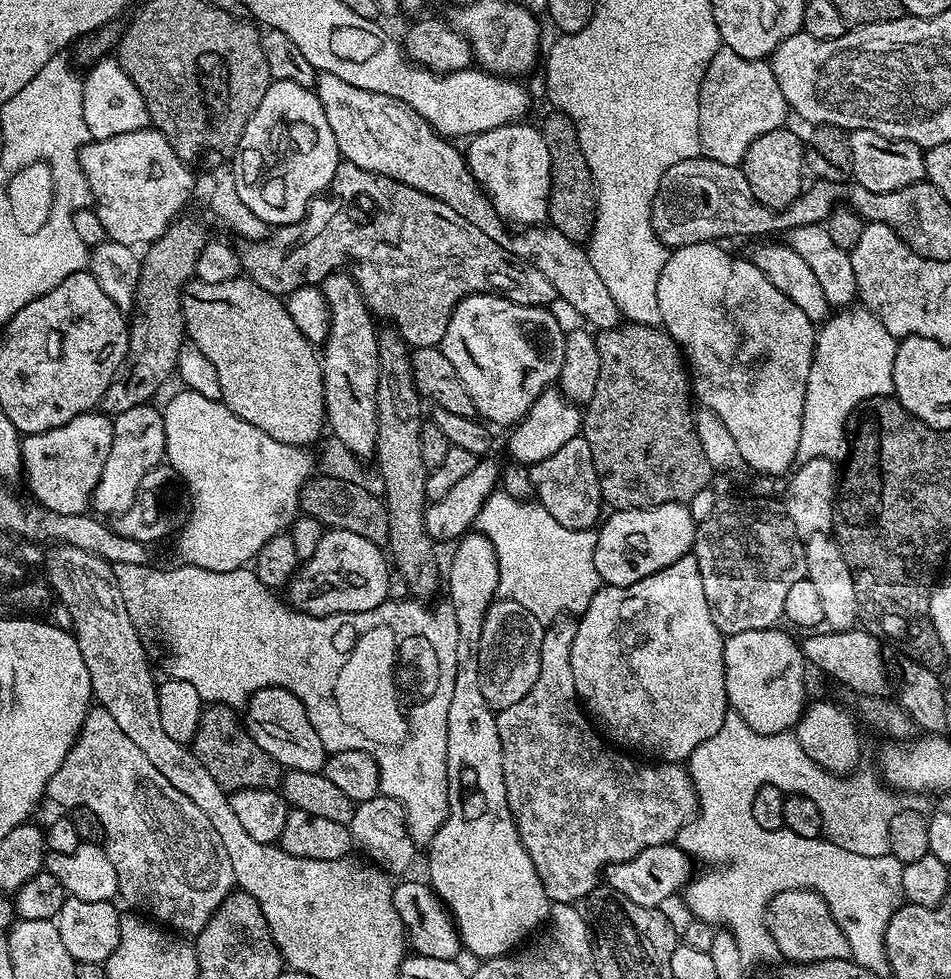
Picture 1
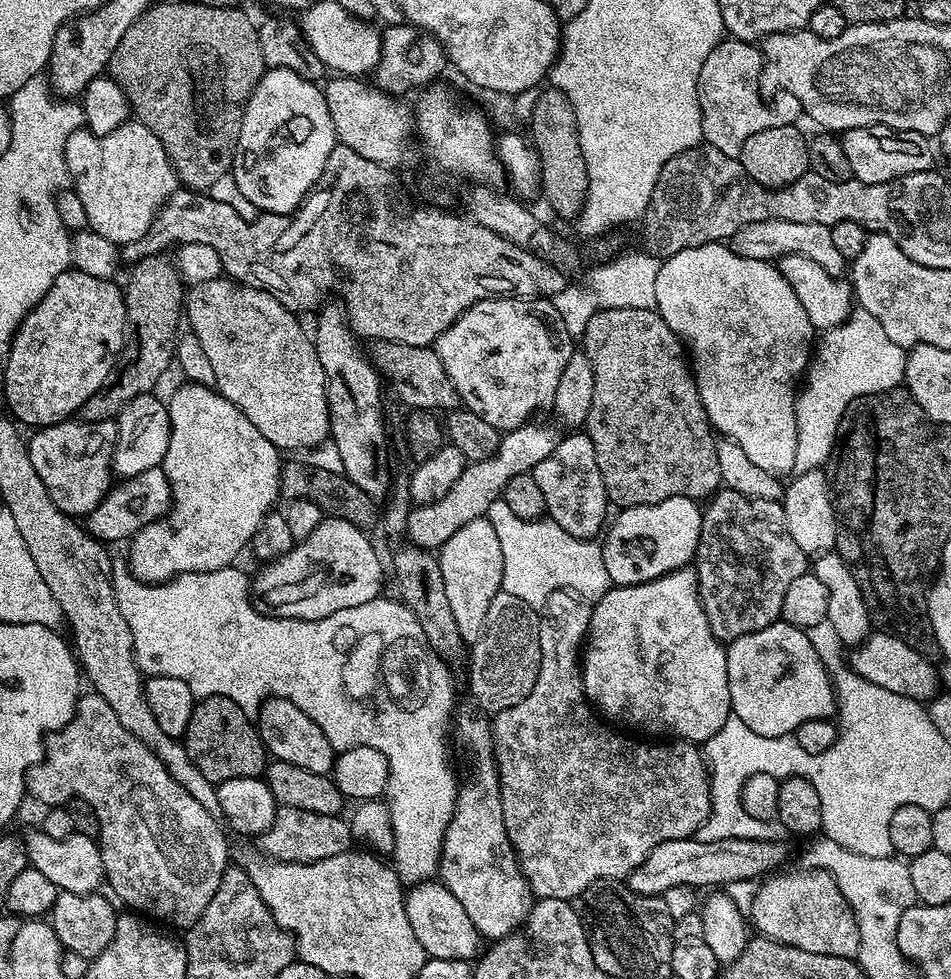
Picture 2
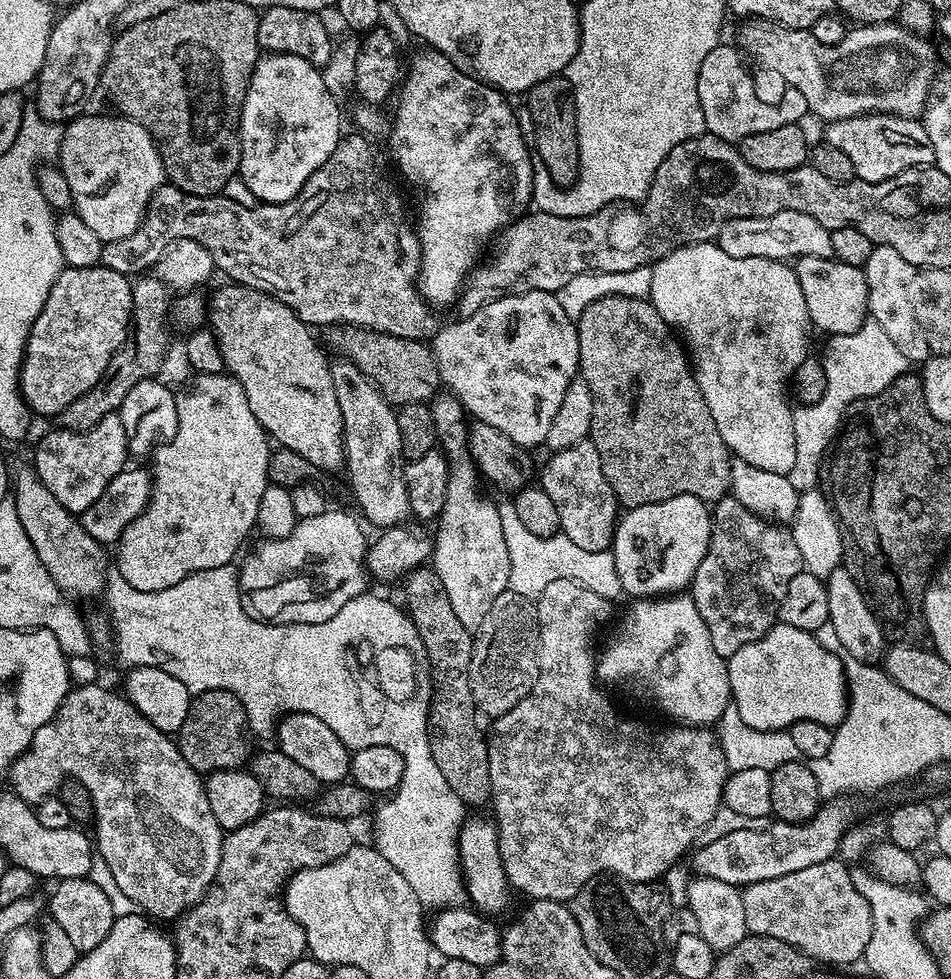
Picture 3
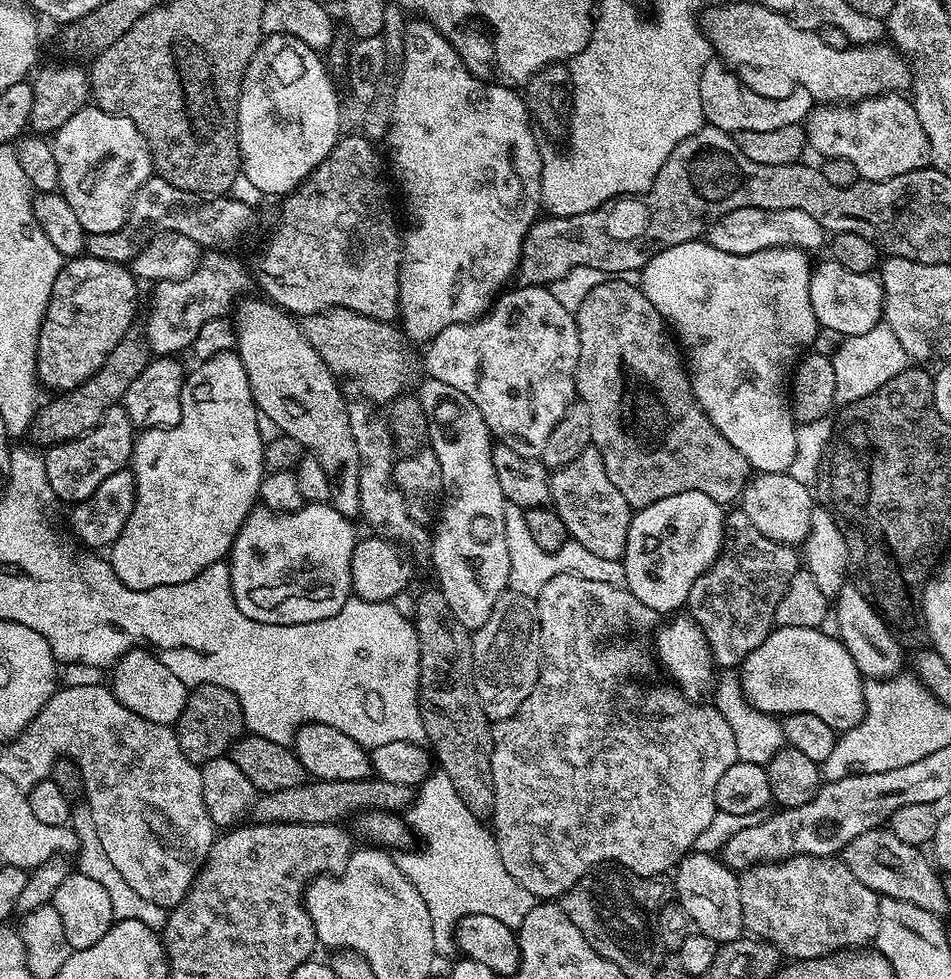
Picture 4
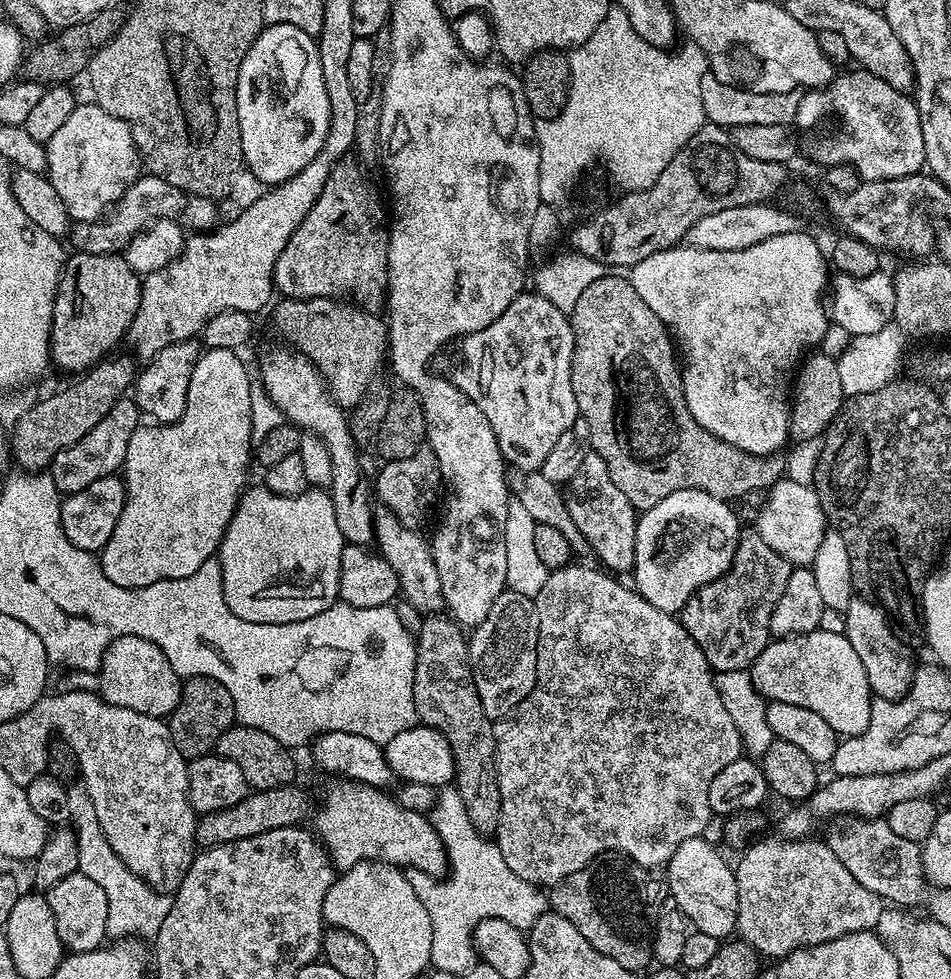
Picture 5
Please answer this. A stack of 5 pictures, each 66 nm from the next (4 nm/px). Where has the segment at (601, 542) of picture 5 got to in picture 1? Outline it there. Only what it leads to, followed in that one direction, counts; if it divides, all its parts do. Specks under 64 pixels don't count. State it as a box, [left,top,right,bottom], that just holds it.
[529,435,601,532]

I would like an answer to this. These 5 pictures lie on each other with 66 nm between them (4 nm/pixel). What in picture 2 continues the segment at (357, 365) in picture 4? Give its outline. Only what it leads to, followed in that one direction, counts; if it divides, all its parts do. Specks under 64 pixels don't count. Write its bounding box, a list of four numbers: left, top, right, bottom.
[370,341,461,412]

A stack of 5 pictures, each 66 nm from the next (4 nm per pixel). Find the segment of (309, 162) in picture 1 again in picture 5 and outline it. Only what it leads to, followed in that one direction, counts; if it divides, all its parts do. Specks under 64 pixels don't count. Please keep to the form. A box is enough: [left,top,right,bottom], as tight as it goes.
[236,24,330,186]

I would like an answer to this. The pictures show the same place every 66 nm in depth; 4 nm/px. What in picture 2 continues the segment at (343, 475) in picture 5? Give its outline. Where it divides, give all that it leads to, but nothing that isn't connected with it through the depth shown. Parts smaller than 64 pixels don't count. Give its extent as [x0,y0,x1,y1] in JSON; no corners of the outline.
[186,278,330,450]

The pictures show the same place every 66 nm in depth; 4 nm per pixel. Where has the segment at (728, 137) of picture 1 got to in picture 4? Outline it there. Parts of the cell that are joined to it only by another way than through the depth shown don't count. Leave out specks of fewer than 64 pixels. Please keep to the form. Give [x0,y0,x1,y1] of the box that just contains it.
[700,58,814,134]

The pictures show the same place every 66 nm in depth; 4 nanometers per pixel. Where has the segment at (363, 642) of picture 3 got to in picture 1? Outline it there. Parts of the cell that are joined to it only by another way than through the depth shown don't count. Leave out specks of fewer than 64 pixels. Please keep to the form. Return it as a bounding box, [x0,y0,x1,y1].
[115,563,458,846]

